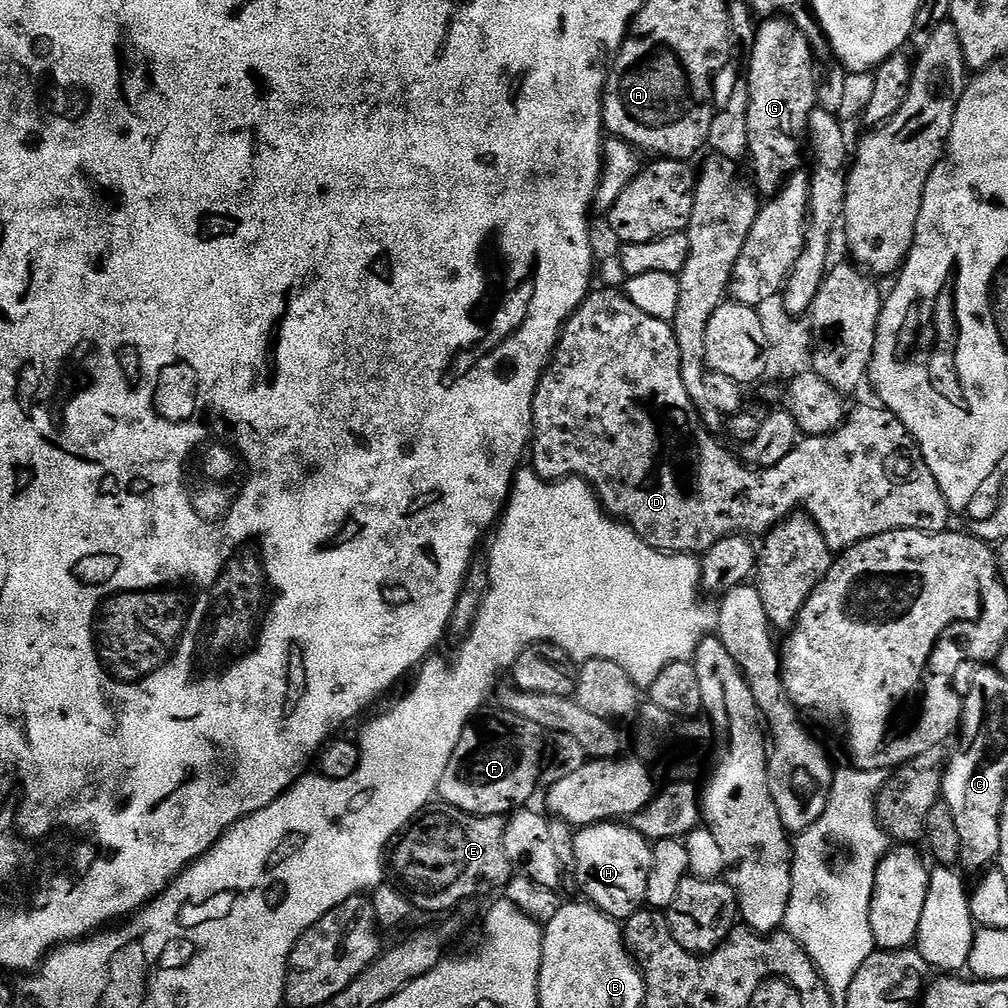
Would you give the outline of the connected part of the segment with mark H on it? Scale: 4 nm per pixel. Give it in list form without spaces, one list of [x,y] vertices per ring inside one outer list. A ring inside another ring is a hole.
[[[620,822],[589,824],[575,833],[571,859],[576,859],[576,880],[587,899],[617,922],[630,919],[646,904],[646,882],[650,878],[652,844],[641,832]]]

